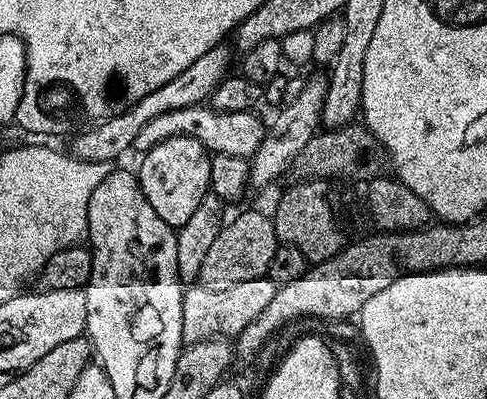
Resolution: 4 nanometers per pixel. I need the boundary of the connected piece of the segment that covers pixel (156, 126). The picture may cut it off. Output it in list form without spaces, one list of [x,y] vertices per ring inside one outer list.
[[[205,104],[188,106],[187,108],[175,108],[163,112],[163,116],[155,116],[148,124],[139,128],[139,136],[135,143],[138,151],[144,152],[155,148],[168,138],[175,136],[191,136],[205,145],[206,150],[213,154],[226,154],[227,156],[239,156],[252,159],[253,154],[259,148],[259,144],[265,139],[266,123],[256,118],[253,110],[243,112],[217,112]]]

